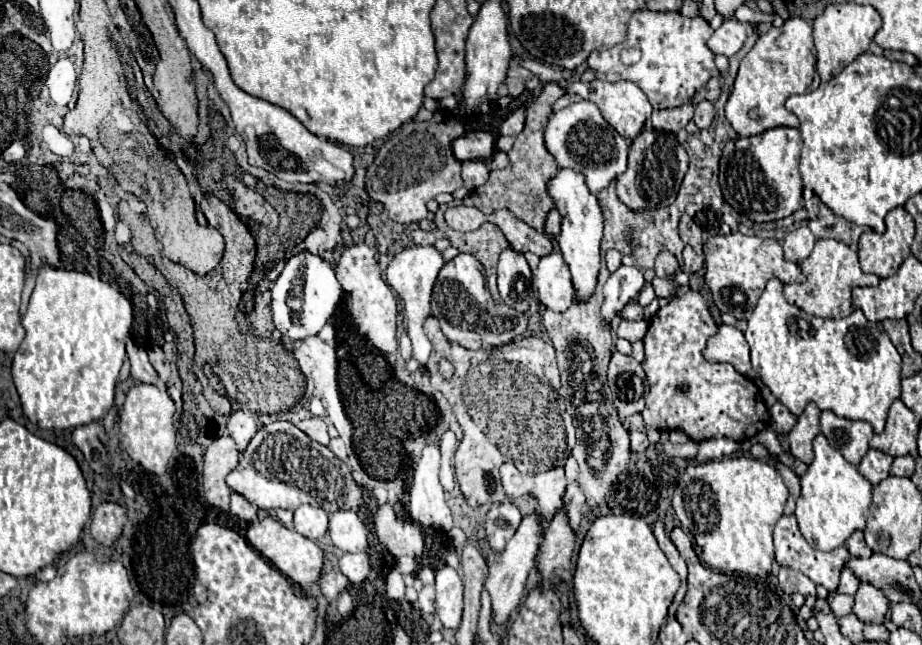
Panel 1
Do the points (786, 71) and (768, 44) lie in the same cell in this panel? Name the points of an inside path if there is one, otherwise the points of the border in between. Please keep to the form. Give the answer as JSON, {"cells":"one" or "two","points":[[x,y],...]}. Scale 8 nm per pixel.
{"cells":"one","points":[[791,69],[781,52]]}

